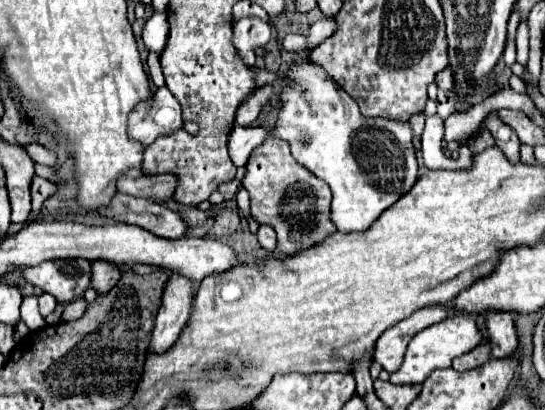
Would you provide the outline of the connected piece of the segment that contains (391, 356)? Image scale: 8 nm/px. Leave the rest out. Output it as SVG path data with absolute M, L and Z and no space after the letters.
M428 306L412 316L404 318L400 324L394 324L376 340L376 350L374 350L374 360L388 372L396 372L402 366L408 342L422 332L424 328L442 322L448 316L448 308L444 306Z

